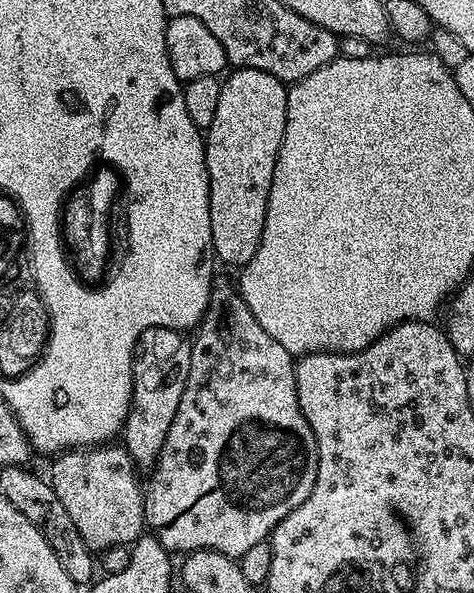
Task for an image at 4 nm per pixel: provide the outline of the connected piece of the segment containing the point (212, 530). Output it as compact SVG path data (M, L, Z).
M215 285L211 289L211 300L207 311L193 335L189 381L185 385L185 393L181 393L181 405L177 405L177 417L173 417L173 425L169 425L169 437L165 437L165 445L159 450L159 458L150 472L150 475L152 474L151 480L147 483L147 496L144 497L143 503L139 500L139 483L135 480L136 468L129 462L127 449L122 445L100 445L64 451L54 456L50 463L50 485L57 493L61 505L65 505L69 517L73 520L73 525L77 525L77 533L81 533L85 545L90 547L92 552L102 553L115 544L130 544L140 534L141 528L139 526L143 523L144 515L148 525L151 526L148 527L150 534L159 540L159 544L168 553L216 551L238 557L245 553L245 549L264 542L270 536L272 529L282 519L289 517L289 513L293 513L293 509L297 509L297 505L301 505L301 501L305 501L305 497L309 497L309 493L313 493L313 485L317 481L319 446L297 401L293 357L282 345L277 345L277 341L273 341L273 337L269 337L269 333L265 333L265 329L261 329L257 317L253 317L253 313L249 313L249 305L245 305L245 301L239 297L239 292L234 286L219 287L219 285Z

